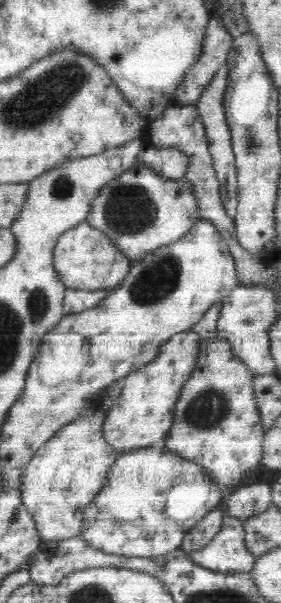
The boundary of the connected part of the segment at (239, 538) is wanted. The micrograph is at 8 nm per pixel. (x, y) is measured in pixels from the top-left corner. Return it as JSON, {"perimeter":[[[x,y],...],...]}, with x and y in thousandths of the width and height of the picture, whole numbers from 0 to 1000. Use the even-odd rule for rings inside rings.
{"perimeter":[[[801,856],[786,881],[708,914],[662,920],[694,935],[786,950],[893,947],[915,922],[893,919],[872,905],[868,862]]]}

